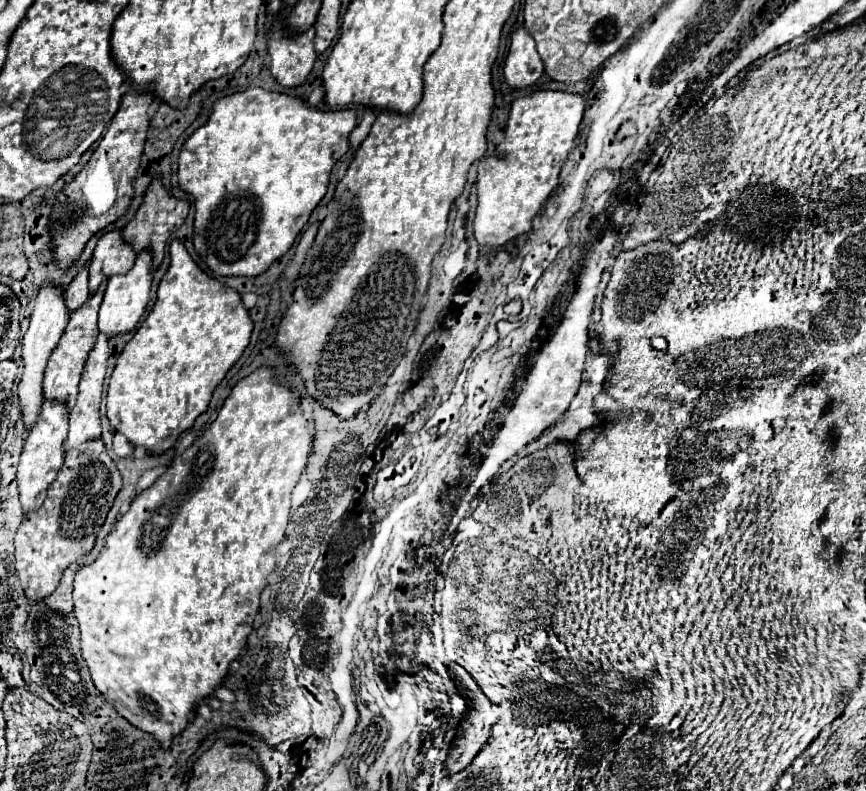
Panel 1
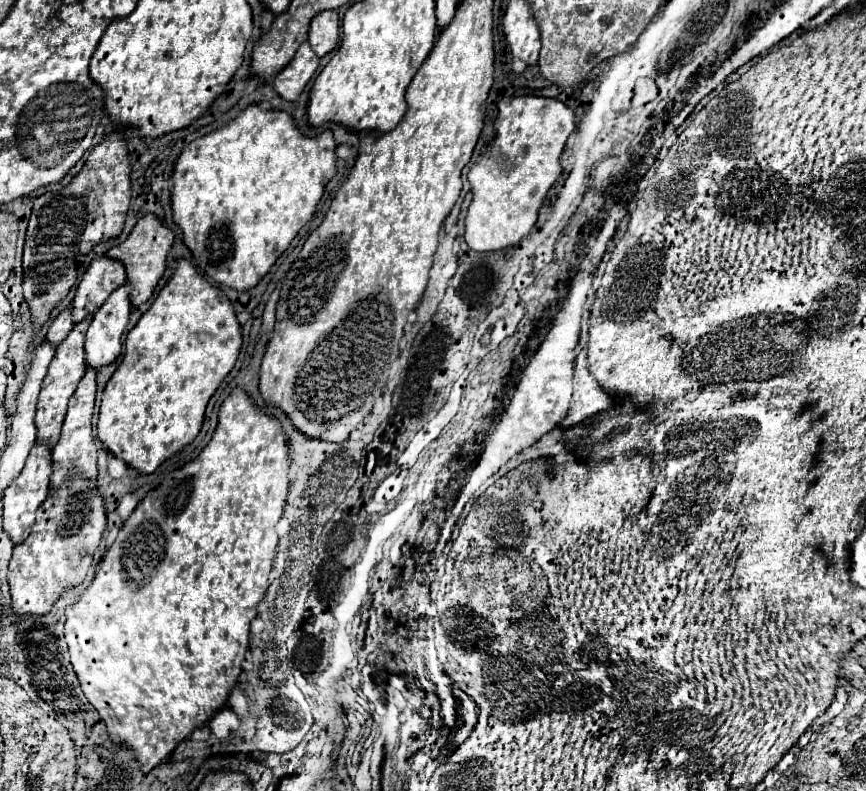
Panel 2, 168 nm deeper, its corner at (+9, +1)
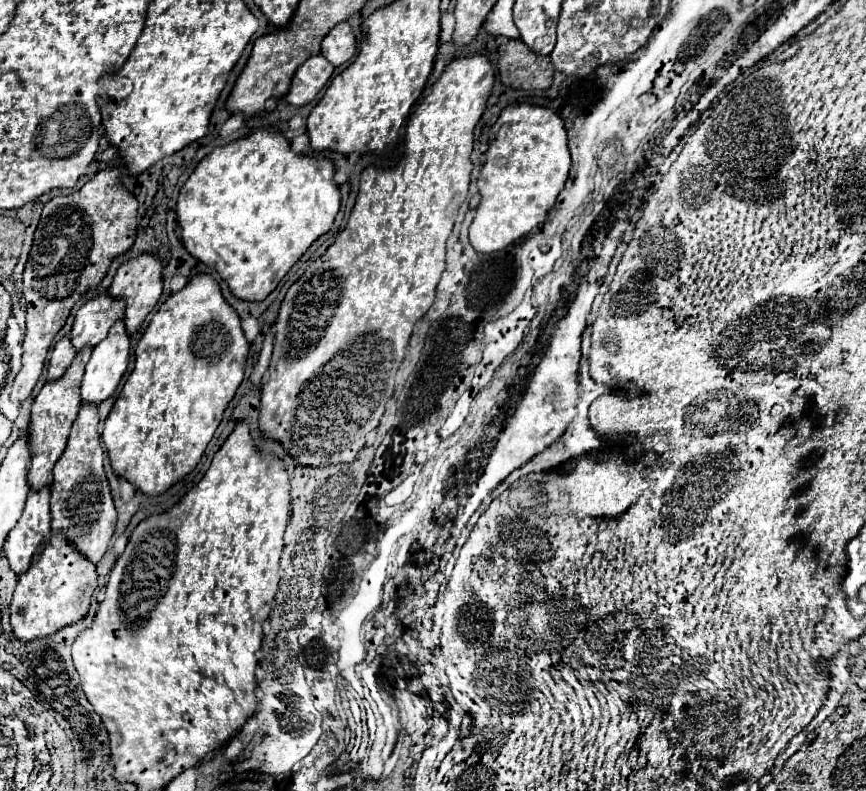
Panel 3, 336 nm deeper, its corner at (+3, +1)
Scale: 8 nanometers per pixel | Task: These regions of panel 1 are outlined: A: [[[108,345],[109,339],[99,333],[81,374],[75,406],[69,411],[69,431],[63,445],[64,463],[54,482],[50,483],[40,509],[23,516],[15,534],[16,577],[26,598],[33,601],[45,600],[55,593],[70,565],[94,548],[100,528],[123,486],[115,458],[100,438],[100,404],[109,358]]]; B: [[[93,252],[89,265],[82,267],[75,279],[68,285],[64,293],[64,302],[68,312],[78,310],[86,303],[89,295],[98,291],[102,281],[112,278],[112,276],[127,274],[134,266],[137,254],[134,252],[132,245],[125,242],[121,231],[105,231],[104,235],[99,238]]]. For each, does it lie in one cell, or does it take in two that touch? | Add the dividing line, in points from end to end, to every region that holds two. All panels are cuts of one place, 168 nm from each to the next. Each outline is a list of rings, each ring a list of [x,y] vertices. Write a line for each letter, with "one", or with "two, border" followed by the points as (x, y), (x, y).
A: two, border (100, 439), (89, 439), (79, 446), (65, 451)
B: two, border (88, 266), (87, 286), (89, 294)

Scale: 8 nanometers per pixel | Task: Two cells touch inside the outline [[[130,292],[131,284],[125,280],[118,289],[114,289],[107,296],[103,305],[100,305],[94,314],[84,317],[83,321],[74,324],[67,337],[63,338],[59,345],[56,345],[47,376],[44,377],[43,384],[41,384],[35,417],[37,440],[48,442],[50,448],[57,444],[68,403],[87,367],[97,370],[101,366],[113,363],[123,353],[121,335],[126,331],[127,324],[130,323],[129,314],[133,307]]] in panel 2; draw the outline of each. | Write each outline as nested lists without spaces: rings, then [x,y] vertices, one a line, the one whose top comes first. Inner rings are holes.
[[[125,280],[118,289],[114,289],[108,296],[103,305],[94,311],[90,324],[87,328],[84,342],[87,367],[97,370],[101,366],[113,363],[119,355],[123,353],[121,335],[126,331],[131,313],[132,304],[130,299],[131,284]]]
[[[91,315],[84,317],[83,321],[74,324],[67,337],[63,338],[59,345],[56,345],[47,376],[44,377],[43,384],[41,384],[35,417],[37,440],[48,442],[50,448],[57,444],[62,430],[62,423],[67,413],[68,403],[83,374],[85,374],[85,370],[87,370],[84,342],[91,318]]]

